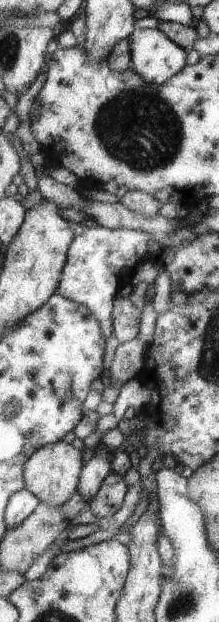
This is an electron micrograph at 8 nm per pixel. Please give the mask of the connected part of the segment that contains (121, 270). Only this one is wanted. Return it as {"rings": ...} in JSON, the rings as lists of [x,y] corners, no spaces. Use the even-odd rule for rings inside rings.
{"rings":[[[90,223],[85,231],[75,236],[63,268],[57,294],[86,305],[99,318],[102,331],[107,337],[114,333],[114,305],[120,291],[131,284],[138,265],[149,255],[151,241],[155,241],[151,232],[127,228],[111,229]]]}

